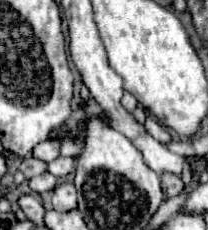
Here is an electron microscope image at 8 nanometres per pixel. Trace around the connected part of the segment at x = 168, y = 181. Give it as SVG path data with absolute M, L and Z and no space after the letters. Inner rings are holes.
M163 172L161 182L163 182L163 188L167 188L167 196L169 196L169 198L175 196L175 194L179 194L179 192L183 190L183 180L181 180L179 176L175 176L175 174Z

